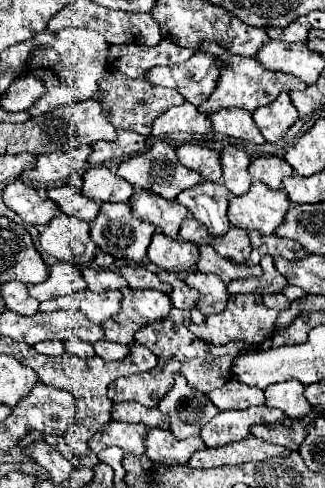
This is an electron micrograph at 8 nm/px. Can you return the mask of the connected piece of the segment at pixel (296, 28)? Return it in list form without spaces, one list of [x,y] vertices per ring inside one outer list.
[[[292,23],[284,29],[276,29],[276,27],[268,27],[266,33],[270,33],[270,39],[276,41],[284,41],[284,43],[298,43],[298,41],[306,41],[308,35],[308,27],[302,27],[300,23]]]

